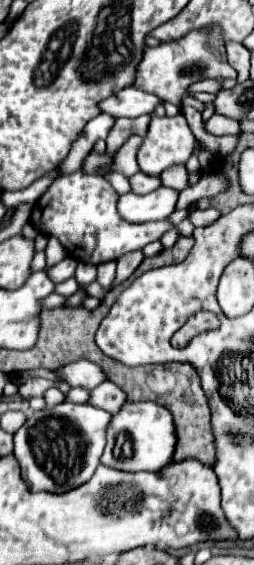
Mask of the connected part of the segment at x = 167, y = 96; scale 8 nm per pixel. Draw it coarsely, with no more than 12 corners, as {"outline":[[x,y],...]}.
{"outline":[[217,26],[145,46],[133,86],[181,108],[187,86],[237,78]]}

